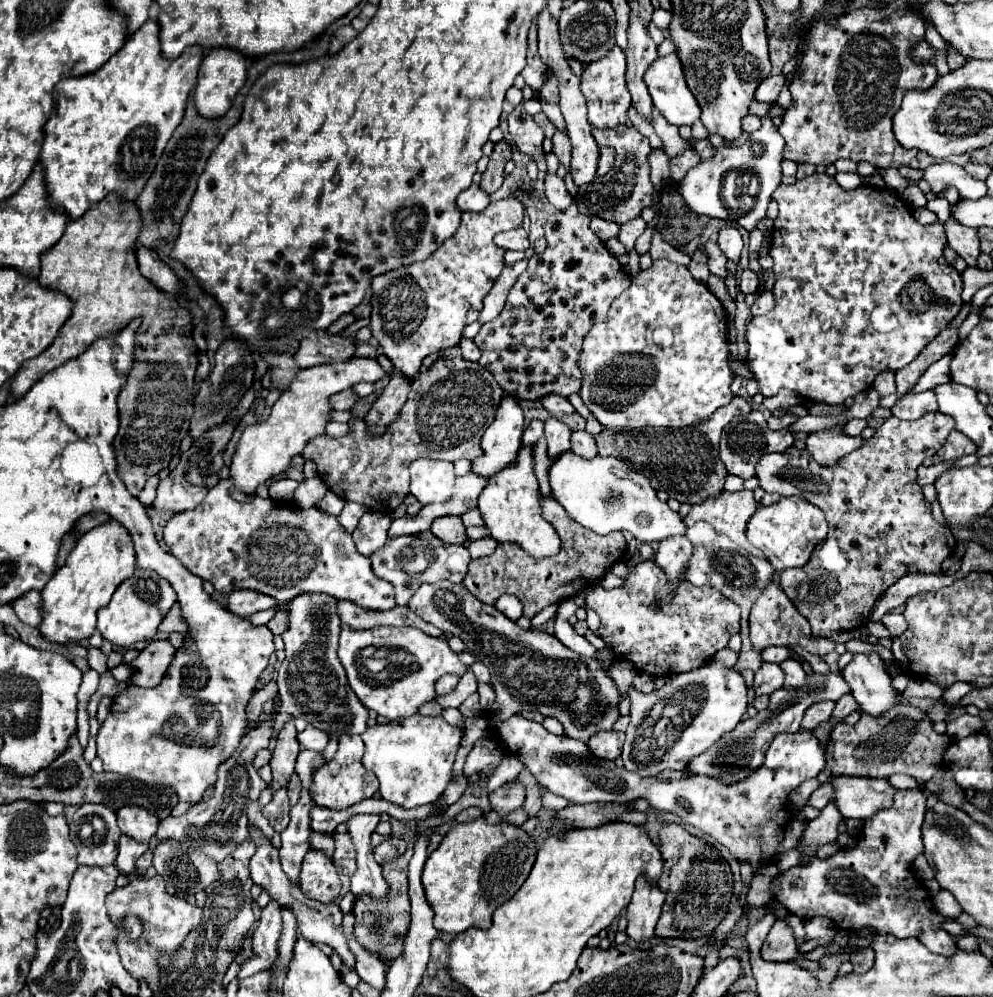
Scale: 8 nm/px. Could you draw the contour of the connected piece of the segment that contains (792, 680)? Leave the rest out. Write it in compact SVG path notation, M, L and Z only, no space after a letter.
M788 658L788 660L784 660L780 666L782 666L784 674L786 674L784 688L800 688L800 686L804 684L806 672L804 672L804 668L802 668L802 664L800 664L798 660Z

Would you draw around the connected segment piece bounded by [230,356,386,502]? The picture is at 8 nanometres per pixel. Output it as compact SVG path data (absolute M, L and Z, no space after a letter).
M354 356L348 362L322 364L300 370L294 382L288 386L288 390L282 392L282 396L272 406L270 416L264 422L256 422L244 428L236 454L230 464L230 478L234 480L232 496L240 502L248 500L248 496L254 494L258 484L268 482L270 478L282 474L290 466L292 456L302 454L310 438L324 434L324 424L328 422L326 414L330 412L328 396L346 390L358 382L374 384L382 380L384 374L386 372L374 358L358 358L358 356Z

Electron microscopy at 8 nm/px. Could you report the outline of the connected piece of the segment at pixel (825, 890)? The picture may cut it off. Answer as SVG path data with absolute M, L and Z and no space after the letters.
M898 790L892 808L865 820L864 838L856 848L838 850L824 860L812 856L808 864L776 874L770 880L772 898L802 920L824 916L840 928L872 928L878 934L894 934L898 938L916 936L930 952L946 958L954 956L958 946L940 928L946 918L934 910L926 888L910 872L912 860L922 852L920 826L924 810L926 796L922 790Z

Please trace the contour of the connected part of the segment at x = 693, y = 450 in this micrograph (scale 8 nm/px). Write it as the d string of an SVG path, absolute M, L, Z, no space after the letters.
M734 396L730 404L724 408L718 408L706 422L688 426L688 428L676 428L668 432L656 432L656 430L612 430L604 428L596 436L598 454L600 456L616 456L624 460L634 472L644 474L654 490L664 490L670 498L676 498L678 502L688 504L700 504L720 492L724 492L724 482L728 476L728 470L724 468L724 462L720 460L718 442L722 436L724 426L740 414L752 412L752 404L742 398Z

